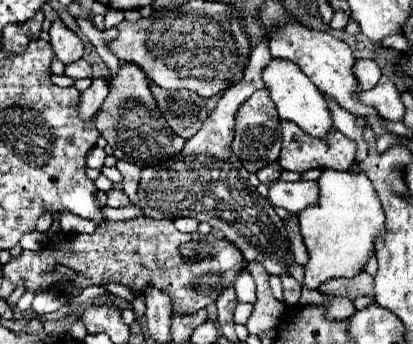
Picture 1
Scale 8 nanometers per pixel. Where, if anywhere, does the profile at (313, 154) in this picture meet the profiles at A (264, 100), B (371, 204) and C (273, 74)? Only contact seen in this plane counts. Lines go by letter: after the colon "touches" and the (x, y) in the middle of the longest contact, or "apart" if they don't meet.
A: touches (281, 139)
B: touches (337, 169)
C: touches (304, 131)

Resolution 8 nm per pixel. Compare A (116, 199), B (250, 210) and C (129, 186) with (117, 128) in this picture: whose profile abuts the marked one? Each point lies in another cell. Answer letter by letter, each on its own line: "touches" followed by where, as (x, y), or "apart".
A: apart
B: touches (167, 159)
C: touches (131, 162)

